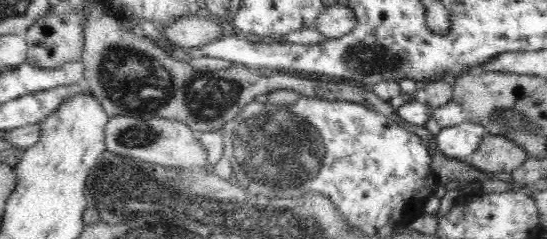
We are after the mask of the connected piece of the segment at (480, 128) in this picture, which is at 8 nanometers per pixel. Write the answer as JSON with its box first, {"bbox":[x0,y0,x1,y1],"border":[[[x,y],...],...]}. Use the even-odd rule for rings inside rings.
{"bbox":[435,121,490,159],"border":[[[469,121],[445,127],[435,135],[437,150],[450,158],[467,159],[473,151],[477,151],[481,139],[490,134],[490,131],[485,130],[485,126]]]}

